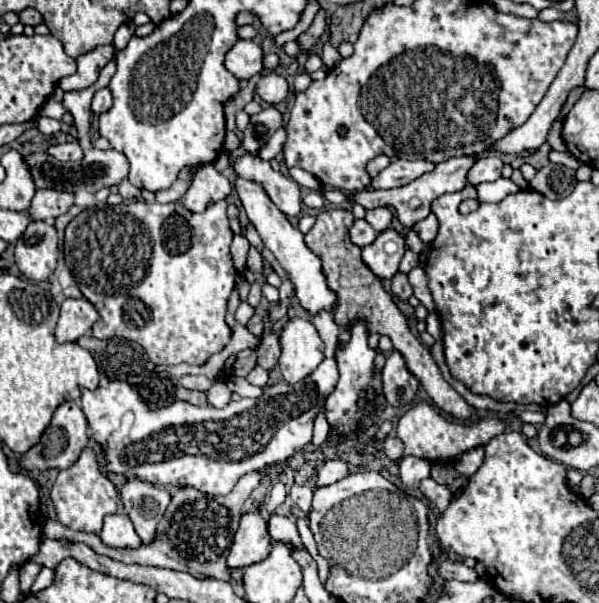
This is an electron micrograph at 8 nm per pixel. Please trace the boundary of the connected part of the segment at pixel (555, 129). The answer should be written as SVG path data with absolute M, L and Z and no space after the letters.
M559 119L553 123L553 127L551 127L551 131L549 131L549 139L547 139L547 141L551 143L551 147L553 147L555 151L567 151L565 143L563 143L563 137L561 137L561 121L559 121Z

